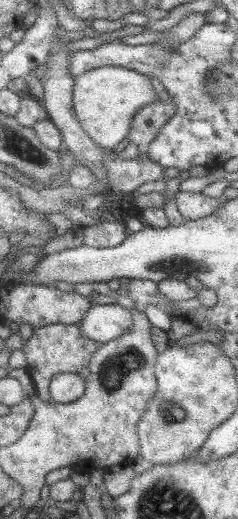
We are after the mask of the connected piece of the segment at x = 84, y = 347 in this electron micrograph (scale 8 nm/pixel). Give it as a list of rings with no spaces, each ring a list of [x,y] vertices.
[[[82,322],[76,324],[56,323],[35,328],[33,335],[26,341],[24,347],[28,355],[27,372],[33,379],[35,389],[43,401],[53,402],[51,392],[55,376],[63,373],[81,373],[85,367],[90,367],[93,358],[103,344],[90,338],[84,330]]]

